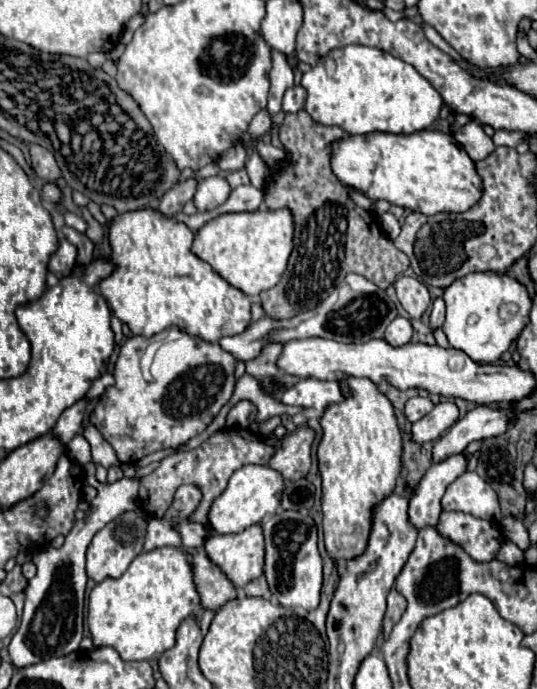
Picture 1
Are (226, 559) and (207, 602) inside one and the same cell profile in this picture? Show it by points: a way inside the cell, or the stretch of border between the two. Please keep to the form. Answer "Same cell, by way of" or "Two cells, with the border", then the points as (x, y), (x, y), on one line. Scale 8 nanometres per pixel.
Two cells, with the border (205, 551), (207, 552), (207, 557), (217, 567), (221, 568), (227, 579), (239, 590)

